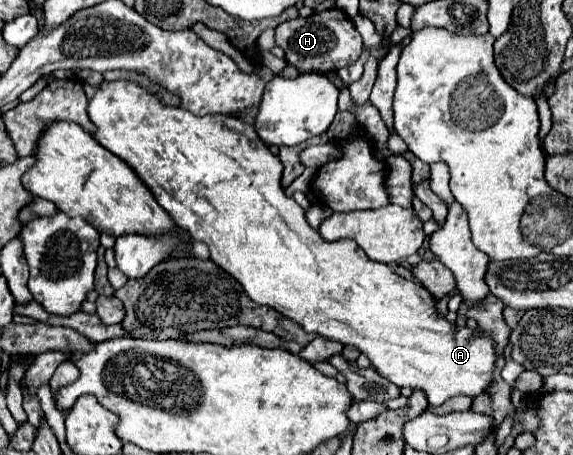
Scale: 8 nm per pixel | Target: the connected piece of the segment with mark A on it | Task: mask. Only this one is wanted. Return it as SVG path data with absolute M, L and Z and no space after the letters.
M103 81L99 91L95 93L95 97L89 101L89 117L97 125L95 139L137 171L141 181L155 195L157 203L165 211L169 211L169 215L175 219L175 223L181 229L185 229L191 235L193 241L201 241L201 243L205 243L209 247L211 261L217 263L221 269L225 269L231 277L235 277L243 285L245 293L253 301L257 301L261 305L273 307L281 315L285 315L285 317L293 319L295 323L299 323L307 333L317 333L317 335L321 335L325 339L339 341L341 345L357 347L359 353L369 357L371 367L377 369L381 377L385 377L391 383L401 385L401 387L421 389L427 395L429 405L439 407L439 405L443 405L447 399L451 399L455 395L467 395L467 397L475 399L477 395L485 393L491 387L491 383L493 383L491 375L495 371L495 361L497 361L497 349L495 349L493 337L489 333L485 333L483 329L459 327L457 323L447 321L445 315L439 315L437 299L421 285L421 281L417 281L417 277L413 277L413 273L407 267L403 267L399 263L377 263L377 261L369 259L365 255L365 251L353 239L341 239L341 241L335 241L335 243L323 241L321 235L317 233L317 229L307 225L303 207L299 207L291 197L285 195L285 191L281 187L281 173L283 173L281 159L269 151L269 147L257 137L257 133L255 133L255 129L251 125L245 125L243 121L237 121L233 117L221 117L221 115L193 117L191 113L185 113L185 109L181 109L181 107L165 107L165 105L161 105L161 101L157 97L149 95L143 87L139 87L135 83L129 83L129 81L113 81L113 83L105 83Z

